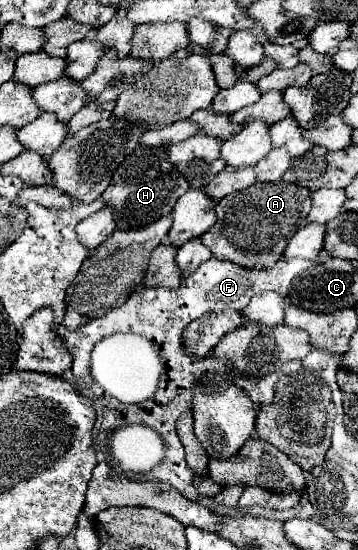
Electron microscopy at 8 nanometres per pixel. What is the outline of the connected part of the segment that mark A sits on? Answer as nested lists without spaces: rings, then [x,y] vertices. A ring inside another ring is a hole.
[[[256,182],[246,190],[224,196],[216,204],[218,222],[200,238],[216,258],[230,260],[242,268],[272,268],[284,254],[288,240],[300,228],[302,216],[306,220],[312,208],[312,194],[308,188],[288,182]],[[234,222],[262,222],[262,224],[234,224]]]

